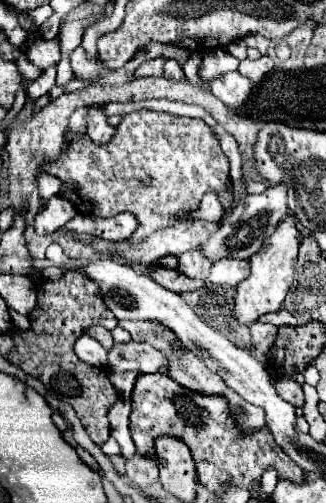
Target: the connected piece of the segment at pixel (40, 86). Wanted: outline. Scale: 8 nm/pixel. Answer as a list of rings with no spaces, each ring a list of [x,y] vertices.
[[[51,66],[29,85],[26,89],[26,95],[30,101],[36,102],[37,99],[46,94],[55,85],[56,73],[56,66]]]

